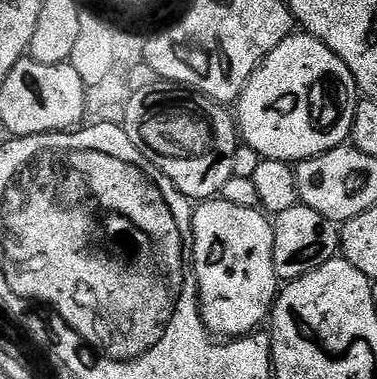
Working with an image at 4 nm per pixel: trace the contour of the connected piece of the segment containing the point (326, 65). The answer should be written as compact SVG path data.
M303 31L293 32L291 37L282 39L270 55L250 75L240 100L234 105L234 120L238 126L243 144L249 145L265 161L286 161L299 163L312 157L321 157L331 149L339 149L351 138L354 111L358 100L356 80L326 43Z

